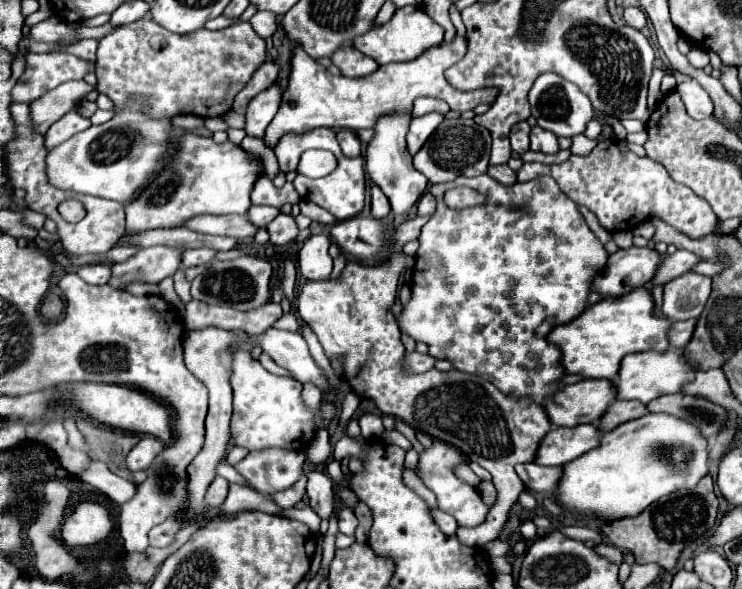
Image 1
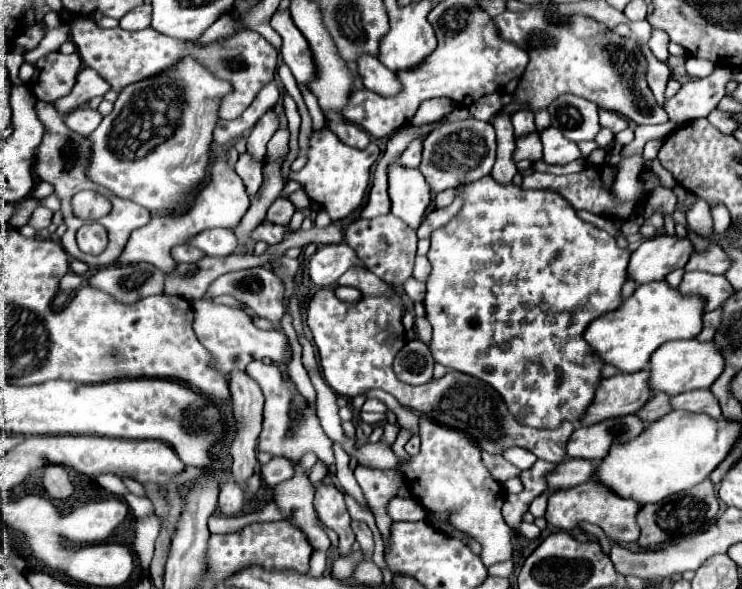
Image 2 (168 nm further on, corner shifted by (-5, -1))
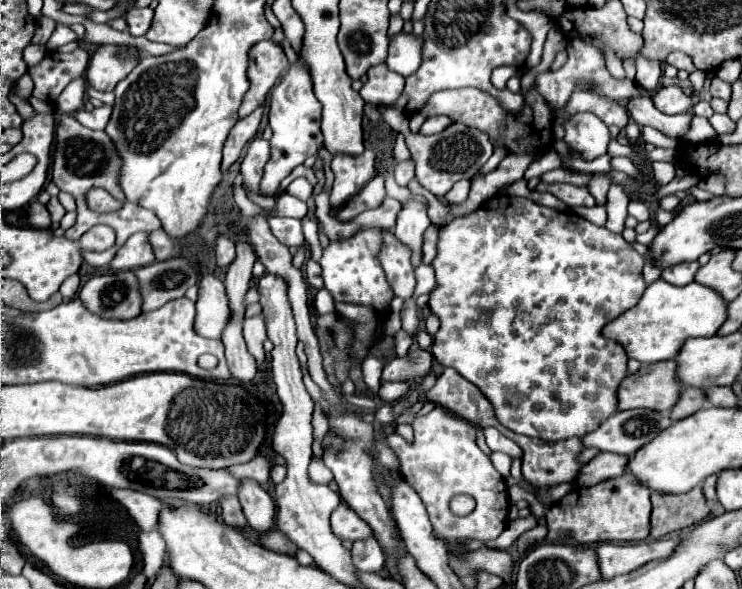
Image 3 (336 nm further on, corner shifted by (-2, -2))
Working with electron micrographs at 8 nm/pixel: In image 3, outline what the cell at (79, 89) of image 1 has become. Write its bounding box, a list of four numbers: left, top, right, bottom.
[87,44,139,90]

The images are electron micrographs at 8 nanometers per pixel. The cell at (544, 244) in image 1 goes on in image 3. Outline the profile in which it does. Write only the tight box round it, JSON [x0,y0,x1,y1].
[429,194,647,442]

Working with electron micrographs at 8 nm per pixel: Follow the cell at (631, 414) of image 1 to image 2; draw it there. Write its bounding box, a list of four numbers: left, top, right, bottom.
[636,393,670,421]

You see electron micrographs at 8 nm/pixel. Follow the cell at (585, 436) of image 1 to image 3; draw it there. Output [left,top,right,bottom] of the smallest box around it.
[583,408,673,454]

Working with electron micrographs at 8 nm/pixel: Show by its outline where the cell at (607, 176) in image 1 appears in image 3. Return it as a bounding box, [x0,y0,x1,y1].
[537,184,595,206]

